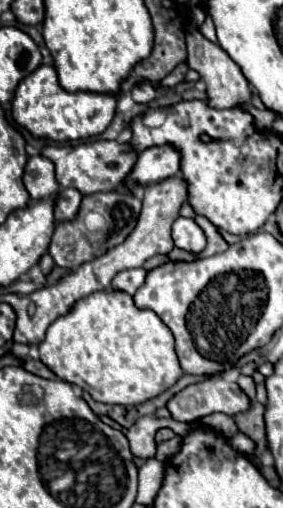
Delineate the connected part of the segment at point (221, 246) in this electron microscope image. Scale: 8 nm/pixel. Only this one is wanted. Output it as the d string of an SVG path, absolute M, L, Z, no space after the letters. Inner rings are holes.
M195 216L195 222L203 228L205 236L207 236L207 246L205 250L199 254L201 258L207 258L207 256L213 256L213 254L219 254L219 252L225 252L229 248L229 244L223 240L223 236L219 234L219 230L203 216Z

